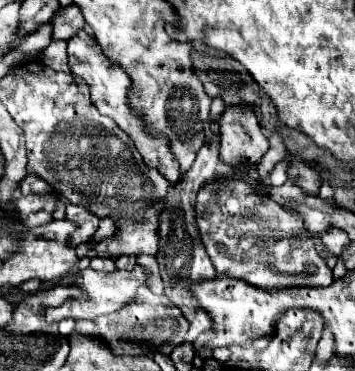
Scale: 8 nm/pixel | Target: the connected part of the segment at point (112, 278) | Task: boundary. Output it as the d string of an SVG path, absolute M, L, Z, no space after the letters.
M135 265L135 269L131 269L131 271L101 273L101 271L89 269L89 271L85 271L85 273L83 273L81 279L77 281L77 285L87 293L87 301L77 303L77 301L69 299L69 301L65 301L61 307L51 307L51 309L47 309L43 315L45 315L45 319L47 319L49 323L57 323L57 321L63 319L63 317L73 317L73 319L97 319L99 315L115 313L115 311L119 311L121 307L129 305L129 303L135 299L135 293L137 293L137 289L139 289L141 285L149 285L149 283L147 283L147 279L149 279L149 277L147 277L147 271L145 271L145 267L141 267L141 265Z

